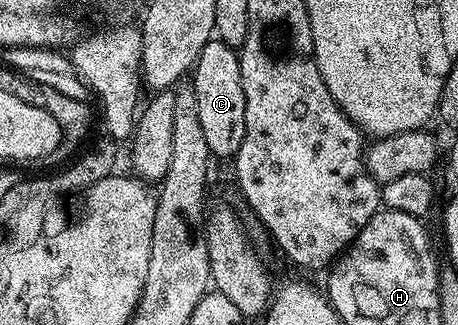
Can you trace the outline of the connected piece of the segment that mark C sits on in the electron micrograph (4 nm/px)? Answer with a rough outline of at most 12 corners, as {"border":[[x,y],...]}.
{"border":[[218,38],[193,69],[212,157],[245,142],[239,53]]}

